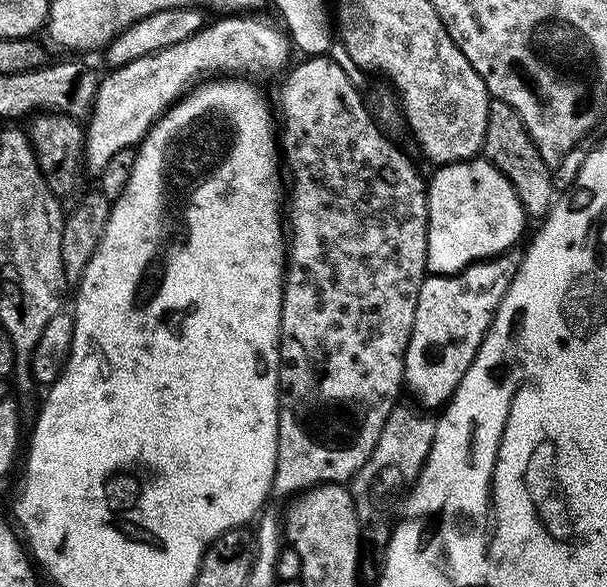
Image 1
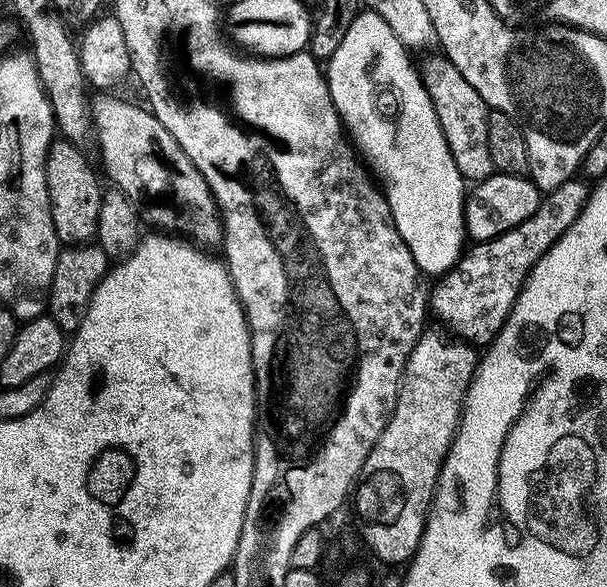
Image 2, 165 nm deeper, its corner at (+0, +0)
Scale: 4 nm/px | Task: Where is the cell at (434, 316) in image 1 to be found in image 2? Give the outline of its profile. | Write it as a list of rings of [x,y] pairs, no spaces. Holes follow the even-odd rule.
[[[580,178],[562,182],[562,186],[543,193],[538,210],[534,210],[534,214],[530,214],[530,218],[526,218],[526,222],[522,222],[516,228],[511,228],[502,234],[498,234],[492,240],[481,240],[473,243],[471,245],[473,248],[470,249],[471,247],[469,247],[457,263],[433,283],[437,283],[433,288],[431,285],[431,315],[433,317],[436,315],[441,320],[439,323],[451,335],[473,346],[491,344],[492,339],[500,333],[506,318],[511,314],[514,302],[520,293],[520,288],[524,285],[525,280],[528,279],[528,274],[532,271],[532,267],[543,258],[546,250],[550,250],[550,246],[554,246],[554,242],[558,242],[558,238],[562,234],[566,234],[566,230],[570,230],[570,226],[574,226],[578,214],[582,214],[582,210],[588,205],[589,191],[589,185],[584,185]]]

